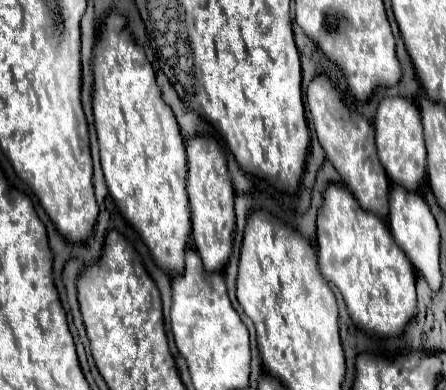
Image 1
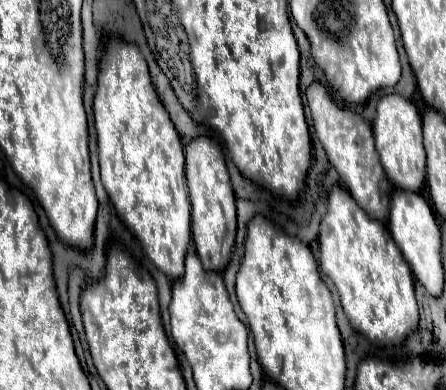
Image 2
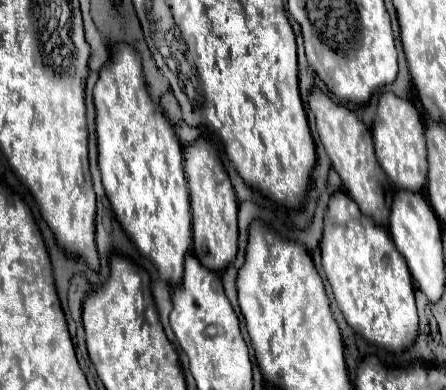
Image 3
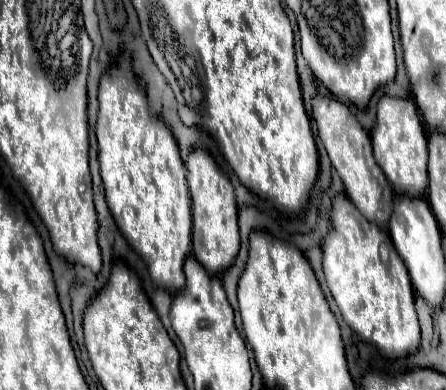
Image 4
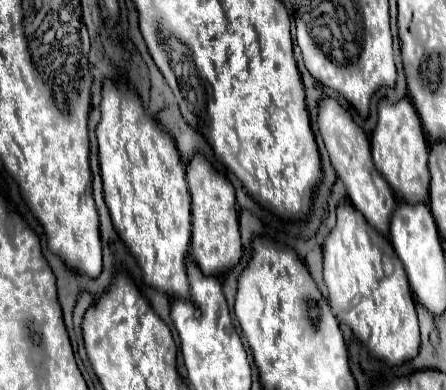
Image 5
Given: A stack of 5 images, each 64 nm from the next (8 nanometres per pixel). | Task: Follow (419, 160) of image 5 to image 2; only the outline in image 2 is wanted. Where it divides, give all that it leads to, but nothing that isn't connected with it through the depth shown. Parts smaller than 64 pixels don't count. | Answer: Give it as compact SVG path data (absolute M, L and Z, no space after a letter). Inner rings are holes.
M386 94L378 102L378 114L372 122L372 130L376 152L380 156L386 176L396 188L418 192L426 178L426 152L422 146L422 118L418 114L418 108L400 94Z

